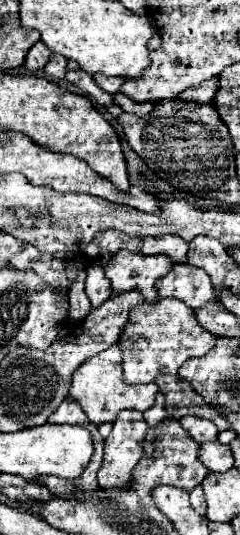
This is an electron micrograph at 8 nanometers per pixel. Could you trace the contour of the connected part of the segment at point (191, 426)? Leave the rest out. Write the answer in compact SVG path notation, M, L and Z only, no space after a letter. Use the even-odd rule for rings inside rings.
M187 415L187 417L181 417L179 423L181 423L181 427L183 427L197 443L207 443L207 441L215 441L215 439L217 439L219 429L215 427L213 421Z

